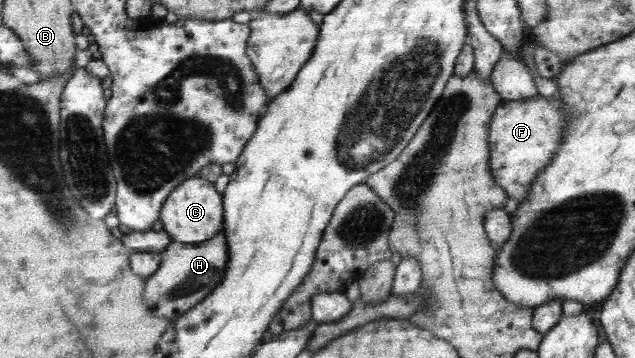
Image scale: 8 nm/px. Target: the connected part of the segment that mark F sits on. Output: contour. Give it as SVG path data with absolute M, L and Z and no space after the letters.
M558 94L551 97L535 95L525 100L500 101L489 118L488 146L490 174L509 198L521 202L528 194L529 186L549 164L555 154L561 132L565 126L565 111Z

